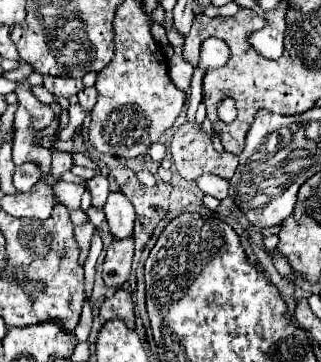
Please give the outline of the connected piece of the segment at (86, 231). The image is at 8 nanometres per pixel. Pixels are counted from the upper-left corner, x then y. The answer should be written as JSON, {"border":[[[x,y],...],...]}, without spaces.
{"border":[[[91,223],[75,227],[75,239],[77,239],[79,247],[81,247],[79,265],[85,265],[85,261],[87,261],[87,255],[89,255],[89,247],[91,247],[91,237],[93,237],[93,233],[95,233],[95,227],[93,227]]]}

